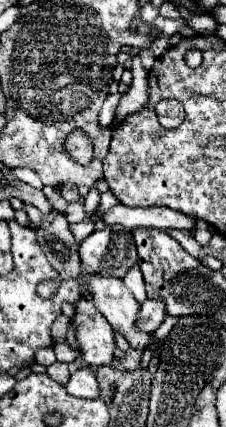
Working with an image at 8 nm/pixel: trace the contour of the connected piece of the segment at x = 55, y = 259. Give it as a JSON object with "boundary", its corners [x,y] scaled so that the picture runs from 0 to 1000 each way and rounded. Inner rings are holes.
{"boundary":[[[235,492],[217,506],[190,506],[190,525],[164,539],[164,557],[173,557],[173,571],[190,576],[190,590],[217,609],[217,618],[261,637],[261,651],[296,656],[296,651],[350,651],[358,646],[358,604],[341,590],[350,571],[332,567],[323,548],[305,539],[305,525],[270,496]]]}

